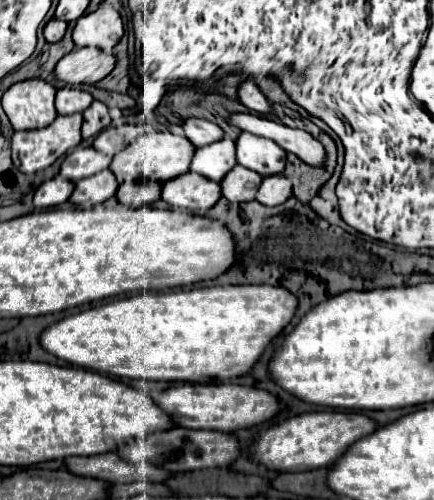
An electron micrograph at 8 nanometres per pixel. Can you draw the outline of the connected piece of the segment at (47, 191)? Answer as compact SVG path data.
M53 177L37 187L33 203L37 209L49 209L49 207L61 205L69 199L73 189L75 189L75 185L71 181L67 181L63 177Z

